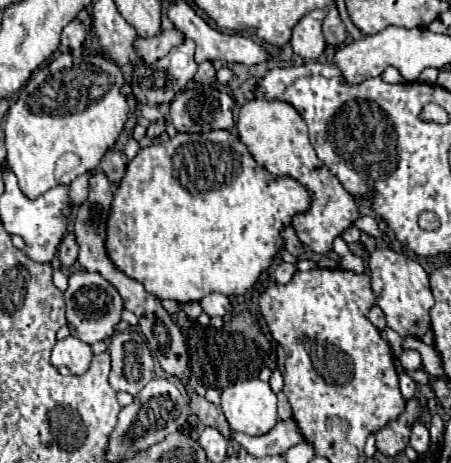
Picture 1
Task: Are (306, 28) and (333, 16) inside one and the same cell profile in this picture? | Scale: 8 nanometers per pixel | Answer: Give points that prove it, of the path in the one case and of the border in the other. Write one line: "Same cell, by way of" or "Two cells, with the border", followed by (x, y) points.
Two cells, with the border (327, 10), (325, 20), (323, 21), (322, 30), (325, 34), (328, 49)

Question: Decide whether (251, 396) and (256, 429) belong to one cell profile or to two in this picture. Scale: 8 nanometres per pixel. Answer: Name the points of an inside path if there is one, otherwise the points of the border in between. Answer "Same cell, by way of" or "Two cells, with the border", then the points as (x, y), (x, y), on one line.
Same cell, by way of (248, 414)

